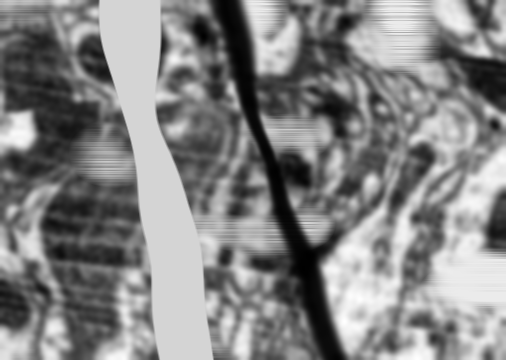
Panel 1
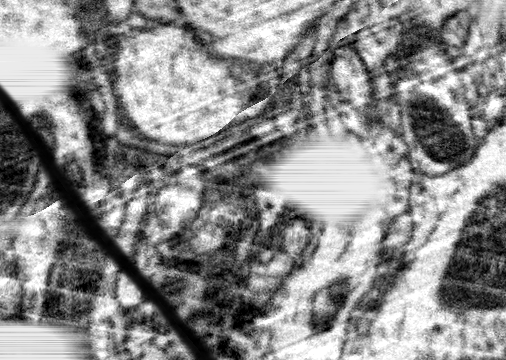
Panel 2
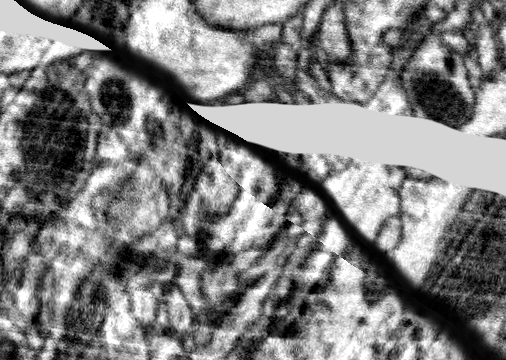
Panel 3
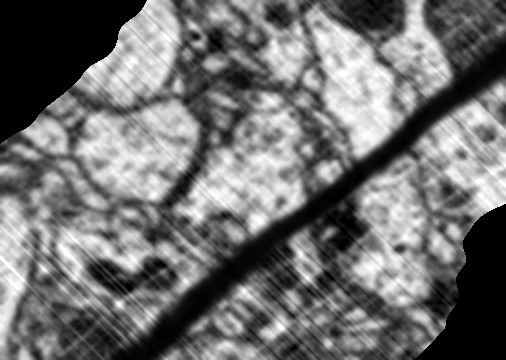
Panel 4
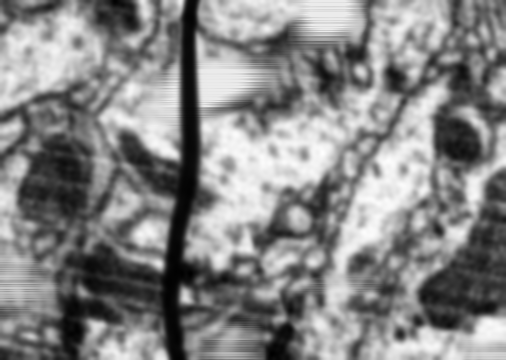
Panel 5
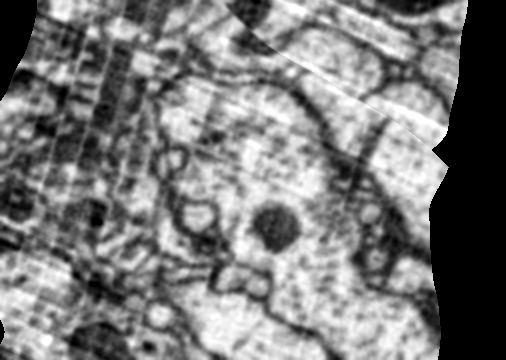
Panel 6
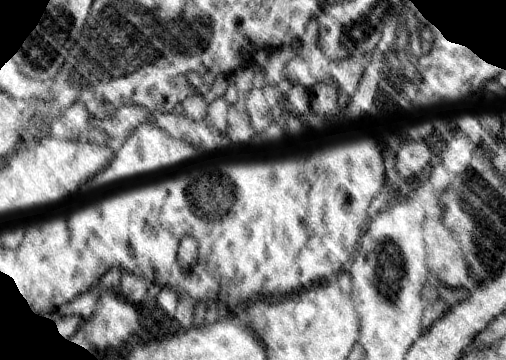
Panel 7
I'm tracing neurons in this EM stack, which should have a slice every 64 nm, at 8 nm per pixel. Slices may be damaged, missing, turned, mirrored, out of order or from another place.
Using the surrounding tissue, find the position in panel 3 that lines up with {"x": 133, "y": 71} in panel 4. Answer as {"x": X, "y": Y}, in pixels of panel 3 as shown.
{"x": 226, "y": 0}

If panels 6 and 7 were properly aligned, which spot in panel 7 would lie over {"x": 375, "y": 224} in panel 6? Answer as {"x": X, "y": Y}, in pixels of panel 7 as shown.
{"x": 171, "y": 298}

